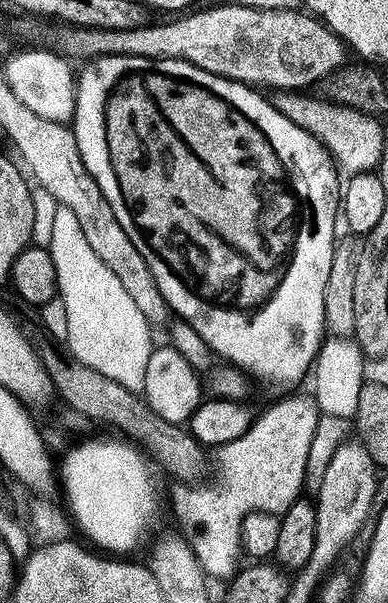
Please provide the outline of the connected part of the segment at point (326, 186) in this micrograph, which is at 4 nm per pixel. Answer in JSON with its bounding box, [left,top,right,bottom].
[72,55,340,385]

